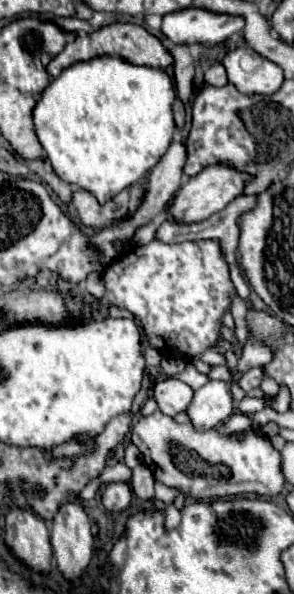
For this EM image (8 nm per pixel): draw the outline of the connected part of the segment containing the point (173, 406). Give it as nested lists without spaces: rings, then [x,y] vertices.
[[[168,378],[154,384],[154,400],[162,414],[176,416],[178,412],[184,412],[192,400],[192,388],[184,384],[178,378]]]

